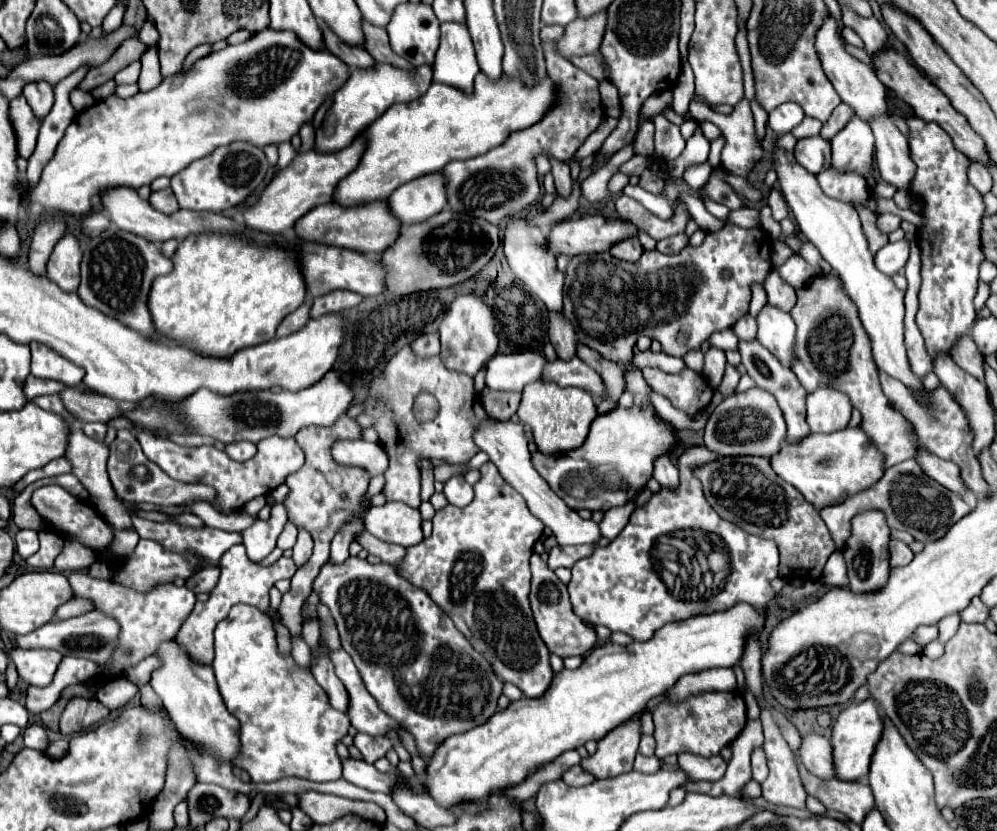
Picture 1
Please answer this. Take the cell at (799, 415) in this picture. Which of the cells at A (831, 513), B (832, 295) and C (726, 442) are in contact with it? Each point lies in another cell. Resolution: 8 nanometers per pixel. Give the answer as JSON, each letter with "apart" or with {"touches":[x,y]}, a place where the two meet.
{"A":"apart","B":{"touches":[800,382]},"C":{"touches":[778,405]}}

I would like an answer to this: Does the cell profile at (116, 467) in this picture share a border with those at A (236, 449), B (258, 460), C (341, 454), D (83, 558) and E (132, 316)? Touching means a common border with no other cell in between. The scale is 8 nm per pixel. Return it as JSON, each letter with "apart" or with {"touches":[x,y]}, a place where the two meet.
{"A":"apart","B":{"touches":[171,476]},"C":"apart","D":"apart","E":"apart"}

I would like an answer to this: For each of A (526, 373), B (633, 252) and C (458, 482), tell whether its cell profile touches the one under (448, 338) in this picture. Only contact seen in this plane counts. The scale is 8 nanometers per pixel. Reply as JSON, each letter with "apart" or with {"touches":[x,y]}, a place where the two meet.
{"A":{"touches":[489,359]},"B":"apart","C":"apart"}

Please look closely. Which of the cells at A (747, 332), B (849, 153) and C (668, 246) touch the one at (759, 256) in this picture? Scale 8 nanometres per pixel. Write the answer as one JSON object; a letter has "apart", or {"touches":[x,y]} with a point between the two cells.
{"A":{"touches":[740,318]},"B":"apart","C":{"touches":[671,254]}}

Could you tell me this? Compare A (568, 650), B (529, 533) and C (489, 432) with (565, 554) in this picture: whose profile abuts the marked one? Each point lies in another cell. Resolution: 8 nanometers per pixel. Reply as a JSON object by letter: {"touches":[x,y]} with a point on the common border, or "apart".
{"A":{"touches":[549,567]},"B":"apart","C":{"touches":[576,545]}}

